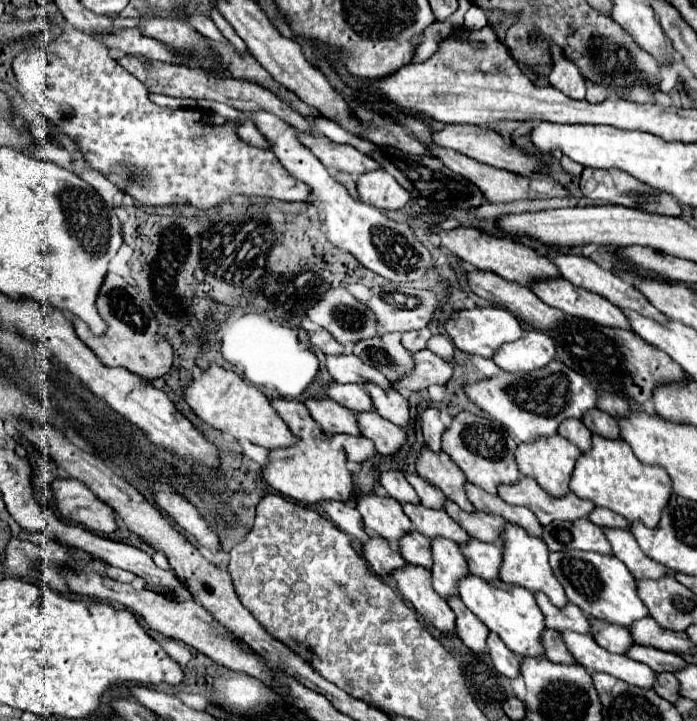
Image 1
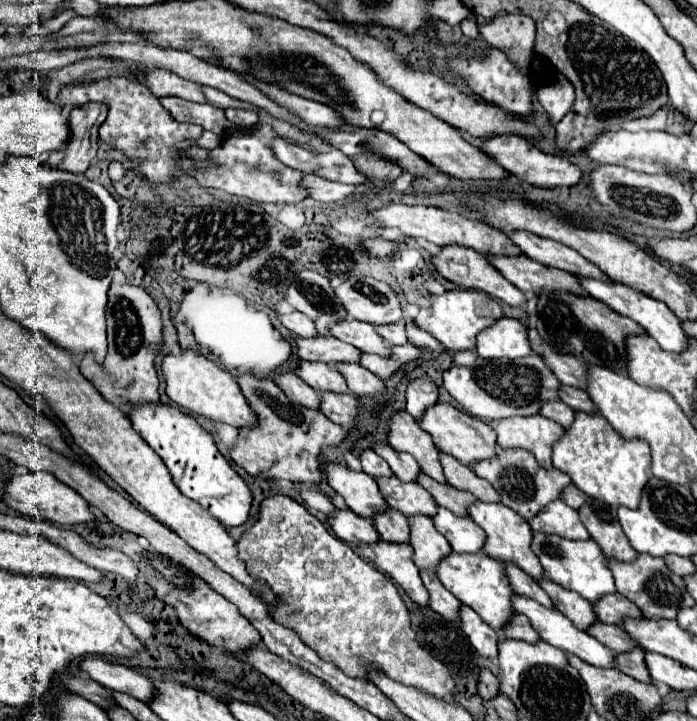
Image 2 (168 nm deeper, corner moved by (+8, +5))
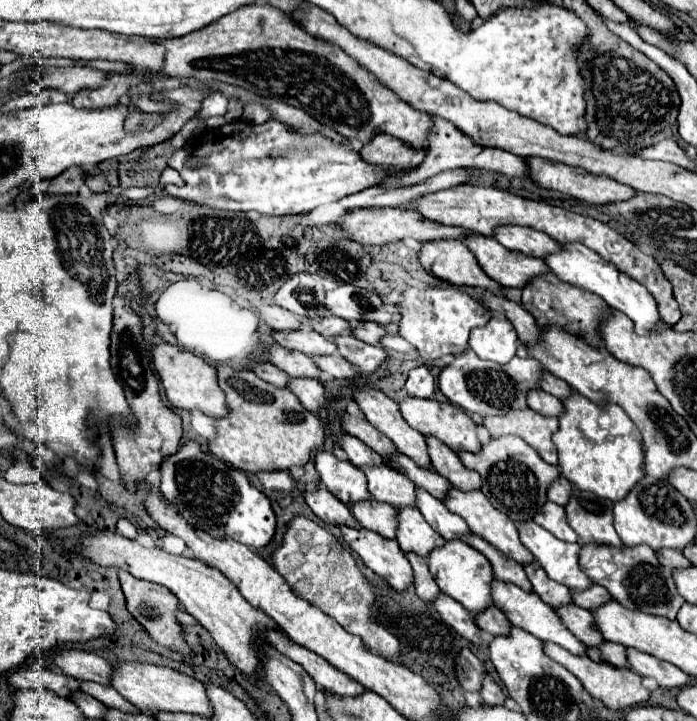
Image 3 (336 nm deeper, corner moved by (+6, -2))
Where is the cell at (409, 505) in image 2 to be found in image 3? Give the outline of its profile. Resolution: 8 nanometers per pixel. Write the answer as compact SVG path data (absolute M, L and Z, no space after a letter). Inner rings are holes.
M383 465L363 469L367 477L367 489L373 499L389 503L393 507L415 505L415 485L395 469Z

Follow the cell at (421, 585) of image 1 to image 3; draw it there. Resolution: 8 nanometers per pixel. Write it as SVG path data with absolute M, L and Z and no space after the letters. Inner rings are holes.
M345 525L337 527L345 543L361 557L361 561L373 573L385 579L393 589L407 591L407 587L413 585L413 569L395 539L385 539L379 533L369 531L365 527L359 529L351 529Z

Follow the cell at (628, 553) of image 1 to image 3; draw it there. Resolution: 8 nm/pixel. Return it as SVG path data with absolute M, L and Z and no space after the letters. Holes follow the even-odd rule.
M571 489L571 501L565 505L567 523L579 535L579 543L621 545L613 527L613 503L591 491Z

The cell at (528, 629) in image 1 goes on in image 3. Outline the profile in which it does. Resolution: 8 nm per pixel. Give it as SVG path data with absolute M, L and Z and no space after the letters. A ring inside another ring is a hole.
M445 541L445 545L435 547L435 551L429 553L427 563L439 589L449 597L453 597L455 601L459 601L467 611L479 613L487 605L491 605L491 585L489 585L493 579L491 563L465 541Z

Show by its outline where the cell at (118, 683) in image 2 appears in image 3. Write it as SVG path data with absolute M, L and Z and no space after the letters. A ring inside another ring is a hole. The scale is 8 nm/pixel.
M63 649L55 655L53 661L69 677L75 677L79 681L95 681L95 683L109 685L113 667L103 657L79 649Z

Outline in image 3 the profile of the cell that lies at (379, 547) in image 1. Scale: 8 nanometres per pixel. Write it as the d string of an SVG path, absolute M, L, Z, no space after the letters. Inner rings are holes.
M319 485L313 491L303 491L305 503L311 507L311 511L325 523L329 525L349 525L349 527L359 527L359 523L355 521L355 517L351 515L349 507L345 503L341 503L335 495L331 495L323 485Z

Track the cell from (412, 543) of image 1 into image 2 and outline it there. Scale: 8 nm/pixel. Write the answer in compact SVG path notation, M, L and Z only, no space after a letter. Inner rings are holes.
M389 508L383 514L379 514L373 520L373 526L379 532L381 540L387 540L387 542L409 542L409 520L401 512L397 512L393 508Z

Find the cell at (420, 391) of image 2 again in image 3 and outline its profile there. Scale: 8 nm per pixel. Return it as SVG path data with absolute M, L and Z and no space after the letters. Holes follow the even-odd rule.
M421 365L421 367L415 367L415 369L409 371L409 379L407 379L405 389L413 397L427 397L427 399L431 399L433 391L435 391L435 379L431 377L429 369L425 365Z

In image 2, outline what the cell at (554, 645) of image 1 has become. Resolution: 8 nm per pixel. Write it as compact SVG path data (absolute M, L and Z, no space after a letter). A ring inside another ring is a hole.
M517 614L517 618L513 616L511 622L503 628L503 634L507 638L515 638L515 640L523 640L523 642L539 642L541 636L533 630L533 626L529 626L529 618L525 618L525 614Z

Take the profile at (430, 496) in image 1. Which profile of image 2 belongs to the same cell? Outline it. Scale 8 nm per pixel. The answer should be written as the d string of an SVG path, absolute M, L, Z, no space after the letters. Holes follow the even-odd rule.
M375 444L373 450L383 458L387 460L387 464L391 466L393 474L401 480L401 482L417 482L419 474L421 474L421 468L417 464L417 460L409 454L403 454L403 452L395 452L389 444Z

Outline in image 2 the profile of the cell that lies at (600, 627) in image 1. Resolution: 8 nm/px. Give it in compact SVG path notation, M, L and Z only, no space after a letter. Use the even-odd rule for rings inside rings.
M551 580L539 582L541 588L553 598L553 604L559 612L563 612L579 630L587 632L593 622L597 622L597 614L589 602L585 602L579 594L571 590L561 590L559 584L553 584Z

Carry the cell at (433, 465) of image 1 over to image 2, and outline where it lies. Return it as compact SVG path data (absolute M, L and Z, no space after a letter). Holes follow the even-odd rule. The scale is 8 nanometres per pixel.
M399 412L391 418L387 442L393 450L411 454L427 476L431 476L439 484L447 482L443 476L441 462L439 462L439 450L435 448L431 436L419 428L419 424L415 422L411 414Z

